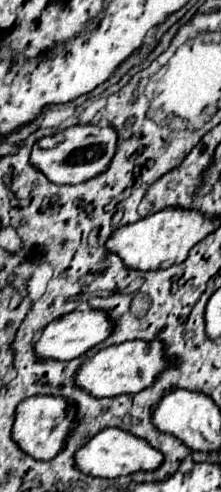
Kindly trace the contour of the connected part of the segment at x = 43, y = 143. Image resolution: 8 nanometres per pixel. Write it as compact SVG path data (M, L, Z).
M76 124L52 136L40 138L30 152L30 162L54 184L80 184L108 168L116 152L116 144L118 136L114 128L96 124Z

